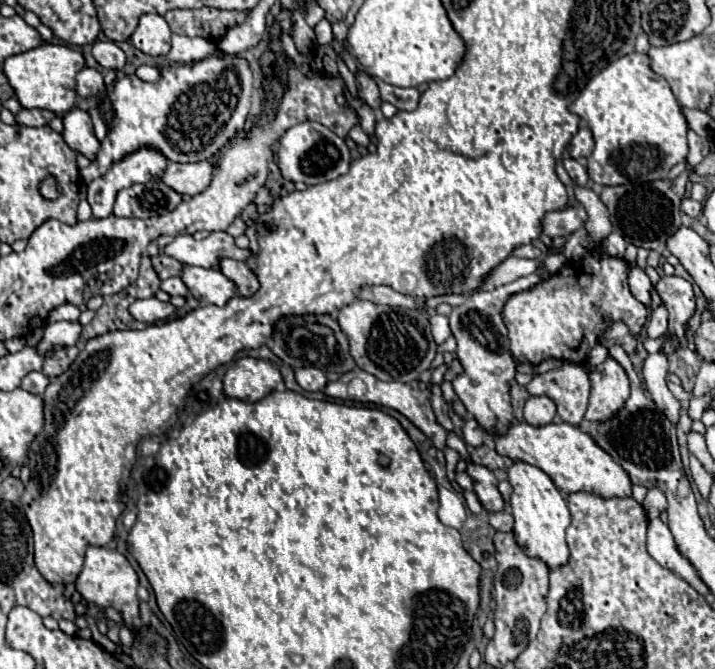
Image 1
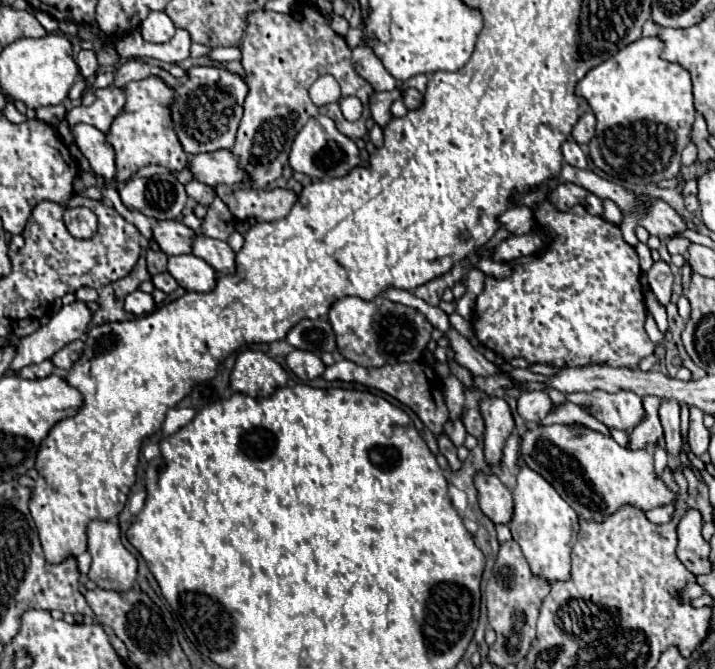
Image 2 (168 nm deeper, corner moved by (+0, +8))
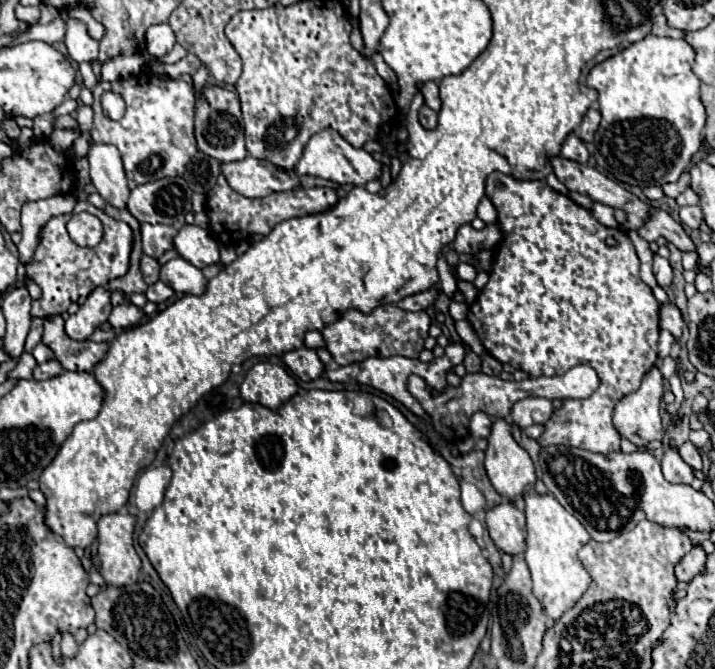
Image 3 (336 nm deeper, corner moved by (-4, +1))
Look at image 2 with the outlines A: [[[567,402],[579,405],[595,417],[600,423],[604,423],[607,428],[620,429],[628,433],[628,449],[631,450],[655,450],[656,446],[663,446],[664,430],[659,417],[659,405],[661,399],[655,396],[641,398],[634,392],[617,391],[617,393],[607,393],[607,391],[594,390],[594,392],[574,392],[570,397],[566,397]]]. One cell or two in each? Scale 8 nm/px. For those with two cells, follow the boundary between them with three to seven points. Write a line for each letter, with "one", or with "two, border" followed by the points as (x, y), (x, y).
A: two, border (642, 398), (643, 416), (627, 432)

